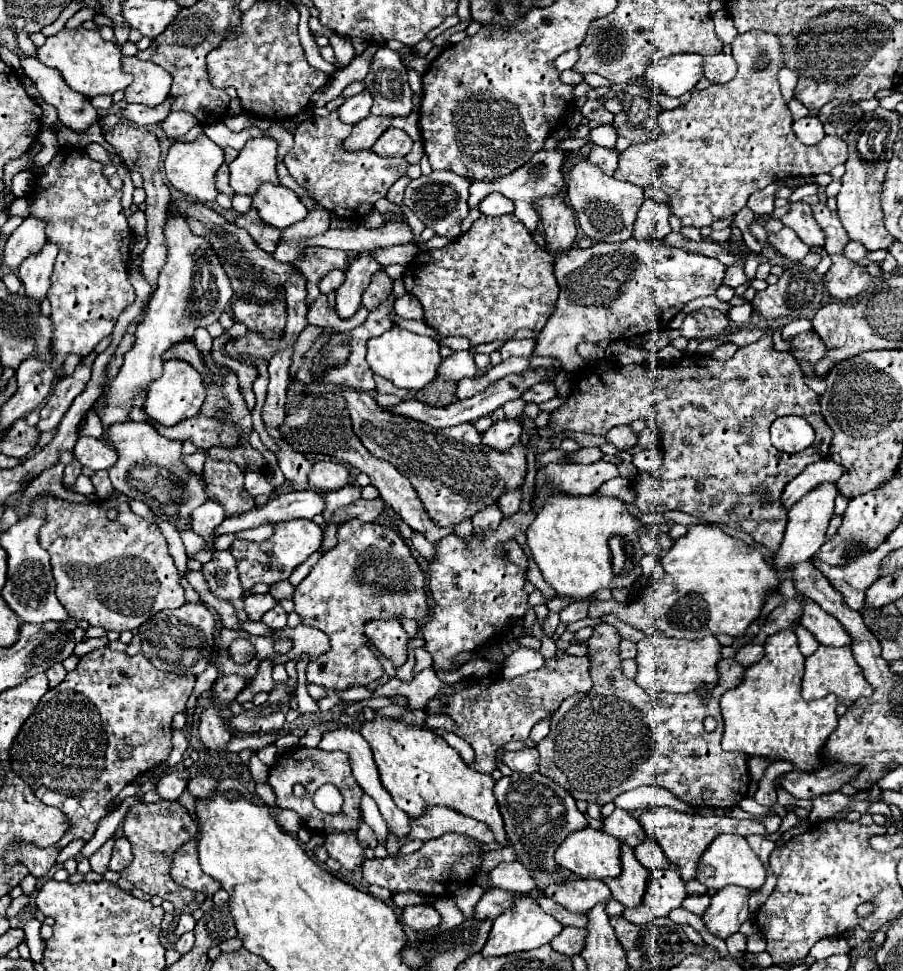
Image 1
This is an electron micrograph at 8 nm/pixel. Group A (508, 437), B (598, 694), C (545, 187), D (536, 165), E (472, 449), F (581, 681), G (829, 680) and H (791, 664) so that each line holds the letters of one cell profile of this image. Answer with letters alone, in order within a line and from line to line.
A
B
C D
E
F
G
H

